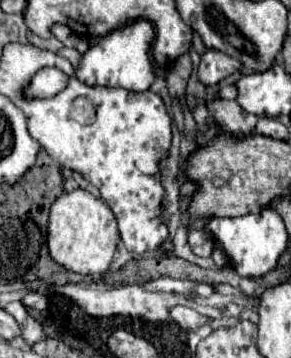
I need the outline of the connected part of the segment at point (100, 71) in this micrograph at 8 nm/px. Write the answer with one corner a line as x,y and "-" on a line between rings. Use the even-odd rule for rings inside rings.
136,20
132,24
116,28
116,32
106,34
82,54
74,70
74,76
90,86
120,86
134,92
148,90
156,80
152,56
150,56
150,48
154,40
152,32
154,28
148,20

